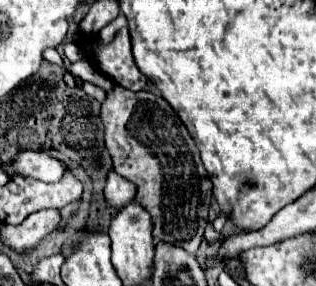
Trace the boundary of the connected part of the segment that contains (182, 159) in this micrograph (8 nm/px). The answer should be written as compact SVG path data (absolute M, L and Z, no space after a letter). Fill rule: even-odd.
M115 86L101 106L105 124L105 146L113 158L115 172L137 184L135 200L153 218L153 236L195 254L207 226L211 204L211 180L199 158L199 150L177 112L149 90L127 90ZM155 154L163 154L161 160Z

